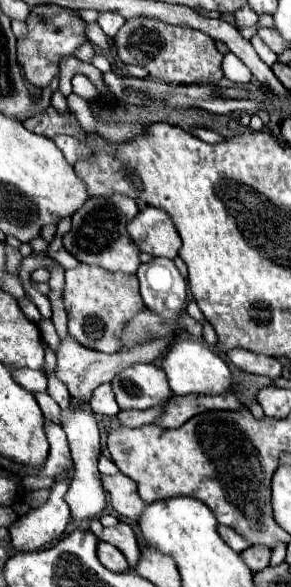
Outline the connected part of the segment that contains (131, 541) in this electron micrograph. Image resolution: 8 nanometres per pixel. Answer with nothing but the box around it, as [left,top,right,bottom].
[100,523,140,567]

